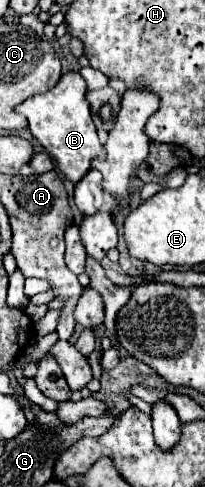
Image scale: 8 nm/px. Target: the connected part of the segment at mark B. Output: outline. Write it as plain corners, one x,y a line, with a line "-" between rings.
64,74
60,82
54,86
54,90
24,100
16,106
16,112
26,116
32,136
56,160
56,166
70,182
78,184
88,174
92,160
104,160
106,150
96,136
96,128
90,118
90,106
86,102
86,82
80,74

